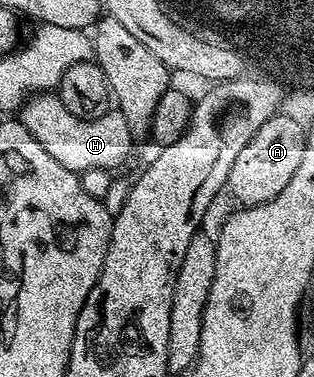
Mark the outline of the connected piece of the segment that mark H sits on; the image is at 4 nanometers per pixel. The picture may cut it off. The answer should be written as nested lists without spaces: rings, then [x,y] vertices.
[[[39,93],[30,96],[20,108],[20,122],[64,165],[69,171],[83,172],[90,169],[102,169],[113,172],[114,167],[122,167],[130,155],[130,139],[132,133],[128,129],[128,121],[124,121],[117,109],[111,109],[105,115],[95,119],[81,119],[68,109],[54,93]]]

